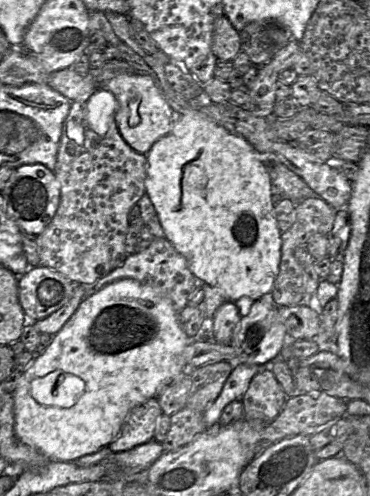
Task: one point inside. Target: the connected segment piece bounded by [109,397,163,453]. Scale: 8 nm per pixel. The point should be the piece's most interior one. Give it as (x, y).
(139, 426)

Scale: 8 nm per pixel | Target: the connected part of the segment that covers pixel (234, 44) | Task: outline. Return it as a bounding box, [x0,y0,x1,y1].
[211,14,240,62]

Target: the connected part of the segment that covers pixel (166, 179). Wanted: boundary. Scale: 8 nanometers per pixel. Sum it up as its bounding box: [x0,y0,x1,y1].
[145,109,282,302]

